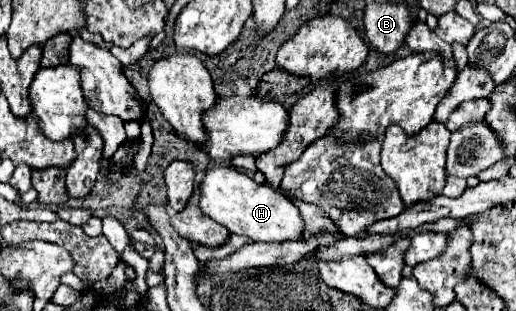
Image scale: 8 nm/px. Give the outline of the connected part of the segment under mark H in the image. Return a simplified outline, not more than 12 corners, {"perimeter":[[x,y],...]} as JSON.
{"perimeter":[[230,167],[200,183],[200,209],[234,235],[302,239],[290,197]]}

